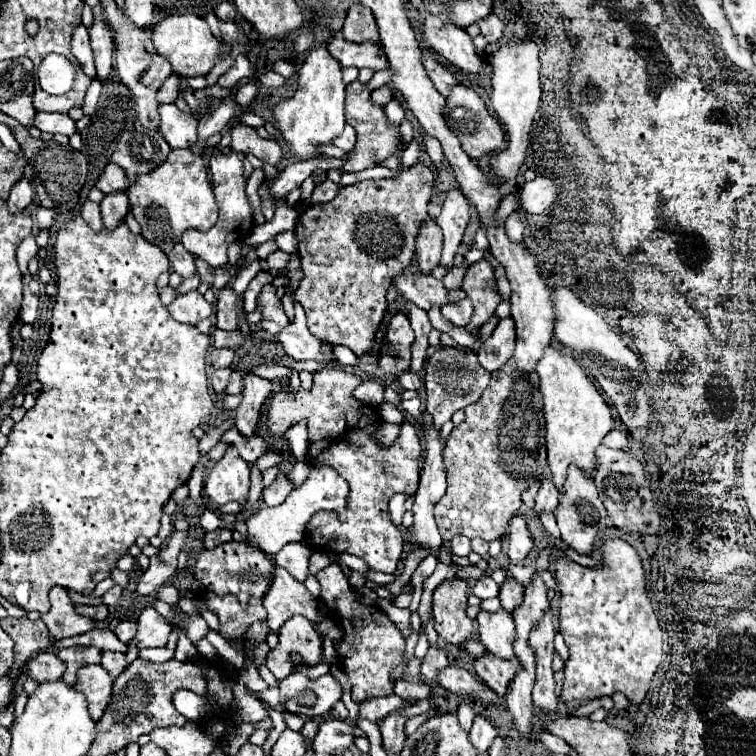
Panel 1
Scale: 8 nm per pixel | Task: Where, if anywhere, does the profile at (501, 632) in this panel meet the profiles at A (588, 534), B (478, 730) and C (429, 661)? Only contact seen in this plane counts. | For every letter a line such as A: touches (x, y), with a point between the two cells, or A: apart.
A: apart
B: apart
C: apart

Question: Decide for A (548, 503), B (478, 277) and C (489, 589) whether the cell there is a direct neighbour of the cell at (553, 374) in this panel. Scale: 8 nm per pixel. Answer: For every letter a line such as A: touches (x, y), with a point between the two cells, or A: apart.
A: touches (553, 482)
B: apart
C: apart

